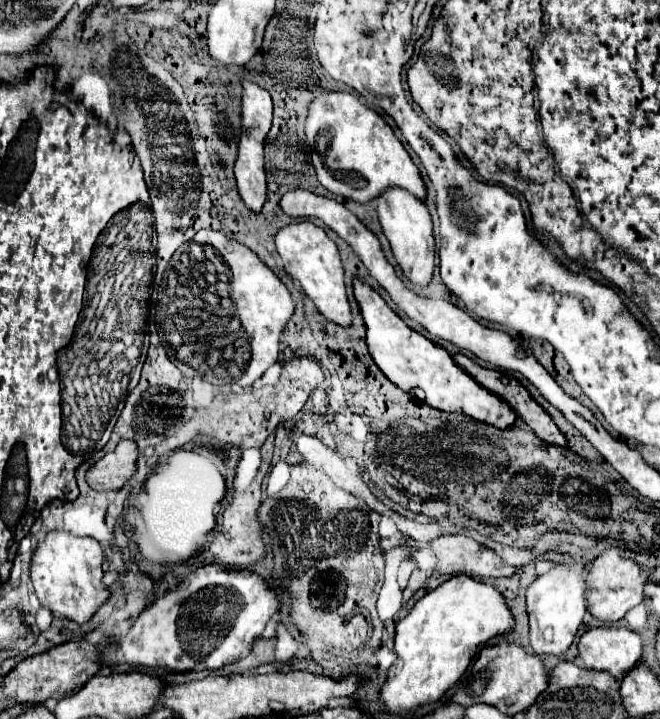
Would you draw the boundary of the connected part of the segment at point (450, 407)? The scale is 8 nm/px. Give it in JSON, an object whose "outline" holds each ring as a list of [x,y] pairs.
{"outline":[[[363,279],[353,281],[353,291],[367,325],[369,353],[389,381],[439,411],[463,413],[499,429],[509,429],[517,425],[517,413],[511,409],[509,403],[473,381],[473,377],[469,377],[461,367],[455,365],[453,357],[443,347],[409,329],[405,321]]]}

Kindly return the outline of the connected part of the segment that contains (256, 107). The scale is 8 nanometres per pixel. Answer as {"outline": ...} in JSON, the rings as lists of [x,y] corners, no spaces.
{"outline":[[[243,81],[243,103],[241,103],[241,117],[243,117],[243,135],[239,141],[239,157],[235,163],[235,179],[237,179],[237,189],[245,205],[259,213],[265,199],[267,199],[267,181],[265,181],[265,155],[263,155],[263,145],[265,137],[271,129],[271,117],[273,117],[273,103],[269,91],[261,89],[255,83],[245,83]]]}

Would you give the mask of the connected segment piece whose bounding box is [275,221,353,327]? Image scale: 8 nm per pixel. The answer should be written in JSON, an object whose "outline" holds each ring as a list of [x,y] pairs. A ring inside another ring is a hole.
{"outline":[[[301,221],[295,225],[283,227],[275,237],[275,245],[285,271],[303,287],[305,295],[315,303],[317,311],[331,323],[337,323],[341,327],[351,327],[353,325],[351,305],[343,283],[345,269],[339,257],[339,249],[327,237],[327,233],[321,227],[313,225],[311,221]]]}

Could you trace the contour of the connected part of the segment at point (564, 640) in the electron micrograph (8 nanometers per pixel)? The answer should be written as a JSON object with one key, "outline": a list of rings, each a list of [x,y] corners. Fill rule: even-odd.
{"outline":[[[569,555],[561,557],[557,567],[553,567],[549,573],[539,575],[527,589],[527,611],[537,619],[537,629],[529,629],[529,643],[533,647],[533,653],[543,655],[563,655],[583,621],[583,615],[587,611],[585,607],[585,571],[573,567],[573,559]]]}

